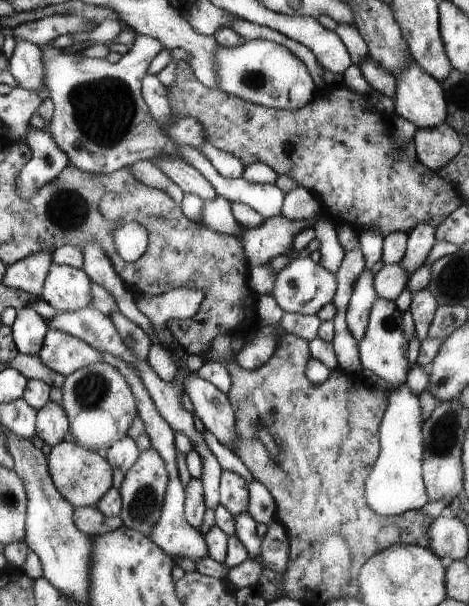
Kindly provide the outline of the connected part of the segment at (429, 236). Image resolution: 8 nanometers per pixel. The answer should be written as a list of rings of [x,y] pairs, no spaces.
[[[428,223],[414,225],[414,229],[408,233],[408,247],[404,253],[406,257],[398,263],[400,267],[404,267],[408,277],[424,263],[426,255],[430,253],[430,249],[436,241],[438,241],[436,239],[436,227],[432,227]]]

